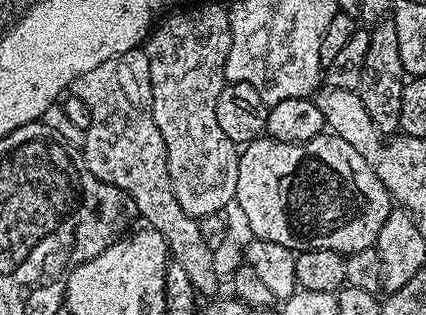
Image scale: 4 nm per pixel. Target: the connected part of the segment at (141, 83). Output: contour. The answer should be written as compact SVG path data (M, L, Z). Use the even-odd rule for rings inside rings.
M135 47L115 58L107 58L107 62L95 66L95 70L79 74L72 82L71 92L83 98L87 110L91 110L91 126L87 126L80 145L87 170L91 170L95 178L114 184L129 195L136 215L142 216L148 227L165 236L172 263L187 270L187 278L191 278L202 297L216 297L219 275L216 259L213 252L207 250L207 242L197 238L201 234L200 223L186 214L183 206L179 206L179 198L175 198L163 134L159 134L159 126L155 126L153 117L151 70L145 51ZM185 236L193 236L193 240L185 244Z

